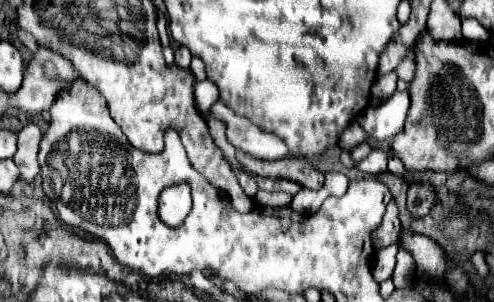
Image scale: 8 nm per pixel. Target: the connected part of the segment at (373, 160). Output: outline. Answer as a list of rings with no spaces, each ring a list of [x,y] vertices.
[[[371,150],[371,154],[357,164],[357,170],[365,172],[365,174],[373,174],[373,176],[383,174],[387,170],[387,152]]]

